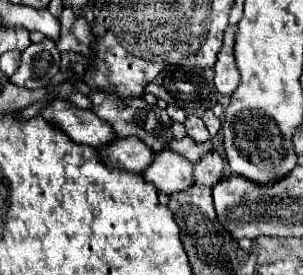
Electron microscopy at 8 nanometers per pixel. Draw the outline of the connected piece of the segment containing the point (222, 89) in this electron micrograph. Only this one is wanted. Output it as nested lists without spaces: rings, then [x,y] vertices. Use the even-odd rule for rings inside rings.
[[[230,16],[230,24],[224,32],[224,44],[222,44],[222,48],[218,52],[218,60],[214,64],[214,72],[216,72],[214,84],[222,96],[230,96],[236,90],[236,86],[240,84],[240,76],[238,76],[238,68],[236,68],[234,52],[232,52],[236,20],[238,20],[238,16]]]

